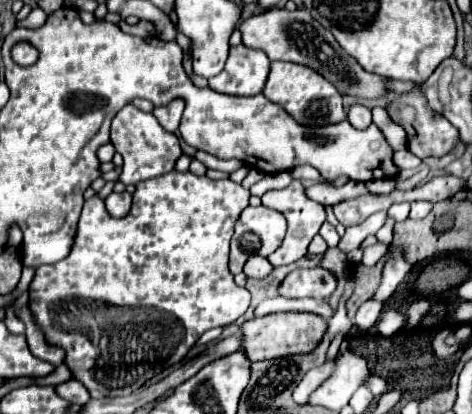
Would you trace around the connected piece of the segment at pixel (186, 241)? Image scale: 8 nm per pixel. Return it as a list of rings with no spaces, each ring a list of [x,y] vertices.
[[[177,170],[161,174],[153,180],[139,182],[137,190],[133,194],[133,206],[125,218],[113,218],[105,210],[105,204],[99,198],[99,194],[85,200],[83,212],[81,212],[81,218],[77,224],[75,244],[73,244],[69,256],[57,264],[45,264],[35,270],[33,282],[29,284],[29,310],[33,310],[33,320],[41,328],[45,340],[51,346],[65,350],[65,364],[69,366],[73,378],[77,378],[89,390],[91,398],[127,396],[127,394],[135,392],[149,378],[153,378],[167,366],[183,360],[185,354],[191,350],[191,346],[199,340],[199,336],[205,330],[217,328],[217,326],[227,326],[245,314],[245,310],[249,308],[251,294],[233,282],[233,276],[227,268],[227,260],[229,260],[229,240],[233,236],[233,224],[239,218],[241,210],[247,206],[249,206],[249,190],[245,190],[241,184],[235,184],[231,180],[209,180],[207,176],[195,176],[191,172],[181,174]]]

